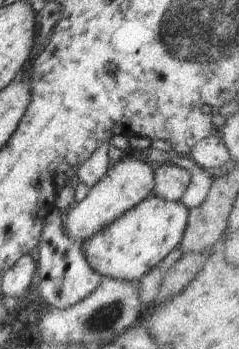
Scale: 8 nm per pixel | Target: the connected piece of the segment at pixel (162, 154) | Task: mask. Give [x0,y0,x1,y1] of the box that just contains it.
[135,146,213,211]

